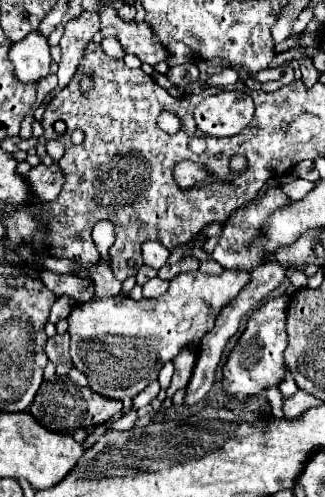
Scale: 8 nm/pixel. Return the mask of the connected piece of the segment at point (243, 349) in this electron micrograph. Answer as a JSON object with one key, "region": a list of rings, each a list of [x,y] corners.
{"region":[[[268,298],[260,308],[256,308],[248,320],[244,334],[240,336],[236,348],[230,352],[224,366],[224,388],[238,400],[246,400],[252,394],[258,394],[262,388],[274,386],[284,376],[284,356],[282,352],[288,346],[286,334],[286,310],[288,298]]]}

